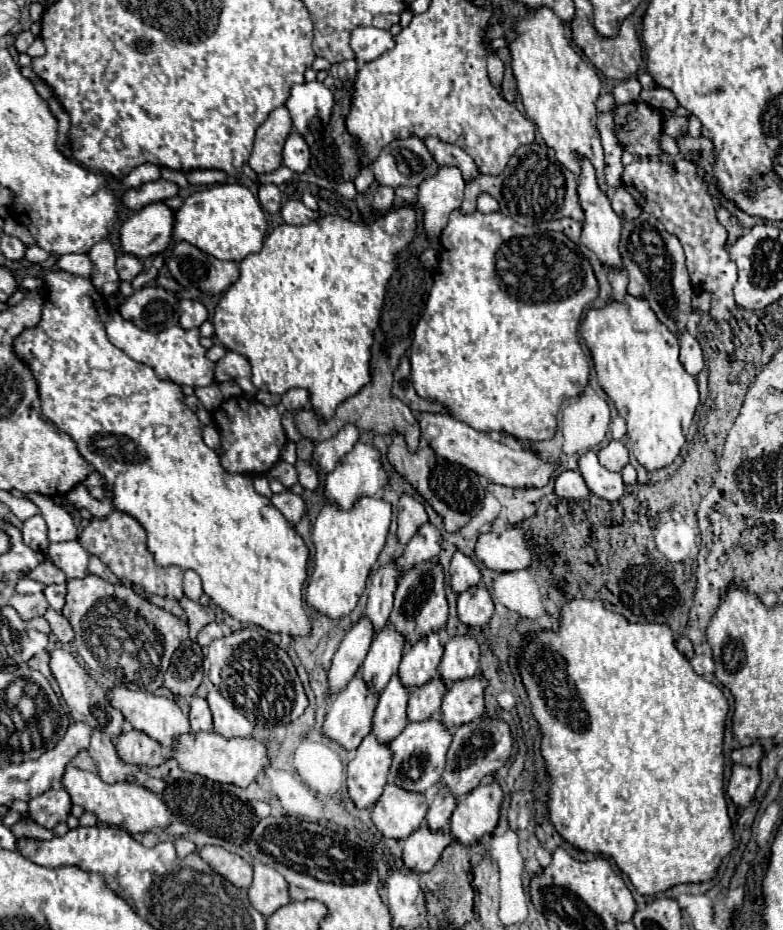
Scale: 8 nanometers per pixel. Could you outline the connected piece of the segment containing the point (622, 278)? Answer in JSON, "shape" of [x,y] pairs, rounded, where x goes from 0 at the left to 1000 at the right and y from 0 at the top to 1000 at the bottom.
{"shape":[[[778,290],[775,299],[778,299],[780,308],[783,308],[783,320],[785,320],[788,325],[796,325],[798,316],[801,316],[801,305],[803,305],[803,301],[801,301],[801,292],[798,292],[798,290],[793,290],[793,292]]]}

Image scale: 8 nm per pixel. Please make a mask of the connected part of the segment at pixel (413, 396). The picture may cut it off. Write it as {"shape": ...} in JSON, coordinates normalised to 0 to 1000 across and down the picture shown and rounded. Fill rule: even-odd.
{"shape":[[[520,383],[515,385],[515,389],[510,391],[510,396],[504,398],[504,406],[502,406],[502,424],[515,430],[527,443],[550,443],[550,445],[576,445],[571,441],[571,437],[561,434],[561,432],[550,432],[538,428],[525,411],[525,400],[522,400],[522,389]]]}

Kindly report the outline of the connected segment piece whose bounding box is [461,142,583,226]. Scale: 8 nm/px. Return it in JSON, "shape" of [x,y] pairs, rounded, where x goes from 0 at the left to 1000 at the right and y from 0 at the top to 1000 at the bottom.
{"shape":[[[693,153],[663,157],[663,161],[650,170],[640,187],[630,189],[612,185],[604,194],[599,194],[594,200],[594,215],[589,228],[594,230],[607,228],[609,213],[614,209],[630,211],[637,217],[640,228],[645,232],[653,232],[658,239],[665,239],[668,243],[681,243],[688,241],[691,237],[709,237],[719,232],[745,237],[745,226],[739,222],[737,209],[737,191],[711,174],[706,159],[696,157]]]}

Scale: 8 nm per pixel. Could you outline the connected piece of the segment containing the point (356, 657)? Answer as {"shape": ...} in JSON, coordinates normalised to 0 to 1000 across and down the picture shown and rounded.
{"shape":[[[461,662],[456,671],[443,680],[438,690],[433,692],[428,705],[425,705],[425,716],[420,723],[420,742],[423,746],[430,746],[458,720],[464,714],[471,695],[476,688],[476,671],[469,662]]]}

